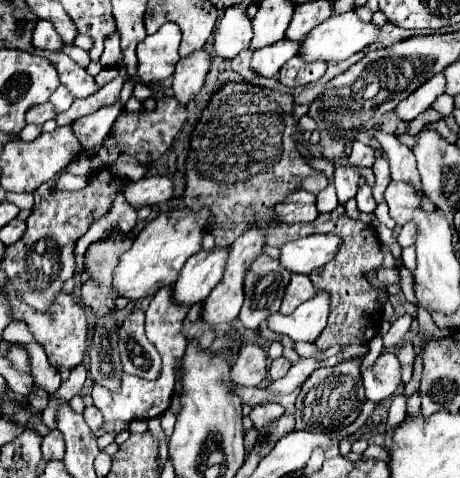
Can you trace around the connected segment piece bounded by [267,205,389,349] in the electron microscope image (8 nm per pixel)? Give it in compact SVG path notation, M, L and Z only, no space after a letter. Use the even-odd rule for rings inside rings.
M335 207L329 213L329 219L317 219L313 223L301 223L301 225L275 225L269 229L267 243L271 247L281 247L287 241L311 235L311 233L341 233L343 243L341 249L337 251L337 257L329 261L329 265L315 269L311 273L311 281L315 283L317 289L327 289L331 293L331 313L327 327L323 333L317 337L317 347L327 349L331 345L367 345L379 331L381 327L381 309L389 299L389 293L377 287L371 287L367 281L367 273L375 271L383 263L383 253L377 247L377 231L371 225L365 225L363 221L353 221L347 213L345 207Z

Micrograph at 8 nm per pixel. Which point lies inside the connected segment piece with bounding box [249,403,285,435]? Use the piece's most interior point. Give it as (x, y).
(262, 415)

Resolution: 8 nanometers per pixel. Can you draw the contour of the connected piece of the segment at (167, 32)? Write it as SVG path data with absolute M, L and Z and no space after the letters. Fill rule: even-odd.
M165 23L157 33L147 35L137 45L137 79L143 83L161 83L169 79L179 61L181 29Z

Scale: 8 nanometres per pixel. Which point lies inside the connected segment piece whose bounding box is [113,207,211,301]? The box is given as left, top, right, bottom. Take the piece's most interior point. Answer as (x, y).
(160, 250)

